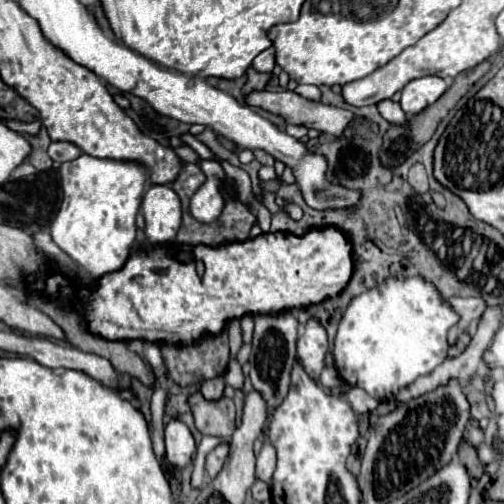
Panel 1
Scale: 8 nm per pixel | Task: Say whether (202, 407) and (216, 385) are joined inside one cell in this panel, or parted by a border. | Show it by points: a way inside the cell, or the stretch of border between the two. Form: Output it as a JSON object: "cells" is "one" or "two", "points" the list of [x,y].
{"cells":"two","points":[[198,389],[203,393],[203,396],[205,396],[205,398],[208,398],[209,400],[218,400],[222,397]]}

